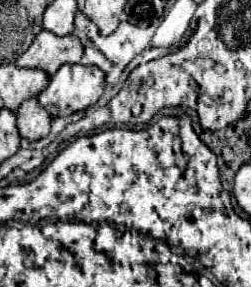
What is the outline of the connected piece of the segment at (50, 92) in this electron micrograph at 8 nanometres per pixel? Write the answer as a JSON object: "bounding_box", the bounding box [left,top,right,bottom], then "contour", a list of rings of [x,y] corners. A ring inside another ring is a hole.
{"bounding_box":[39,65,105,119],"contour":[[[63,65],[39,93],[39,105],[55,119],[83,111],[99,101],[105,87],[105,75],[97,67]]]}

